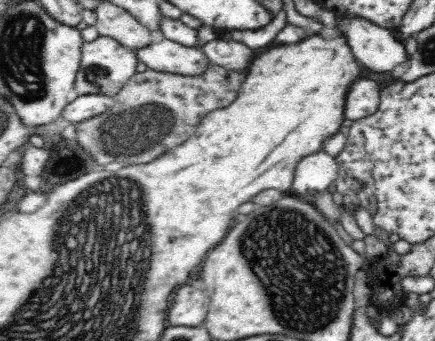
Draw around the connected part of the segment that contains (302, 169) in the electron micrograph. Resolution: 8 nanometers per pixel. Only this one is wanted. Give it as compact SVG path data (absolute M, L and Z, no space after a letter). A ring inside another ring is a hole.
M327 152L308 155L296 167L293 191L301 195L315 195L333 185L338 177L338 163Z

